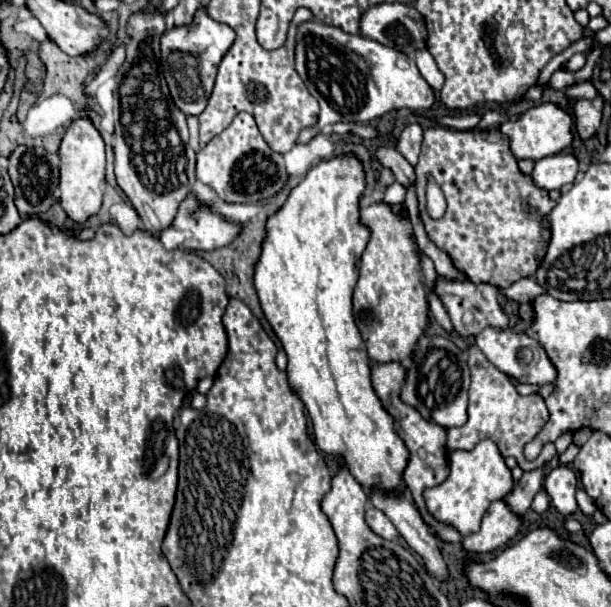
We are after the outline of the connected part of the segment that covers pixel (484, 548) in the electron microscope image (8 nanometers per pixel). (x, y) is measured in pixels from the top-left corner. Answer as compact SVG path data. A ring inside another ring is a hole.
M494 501L484 513L480 531L466 535L462 539L464 549L474 553L490 553L502 545L506 545L520 529L524 517L512 511L506 501Z

